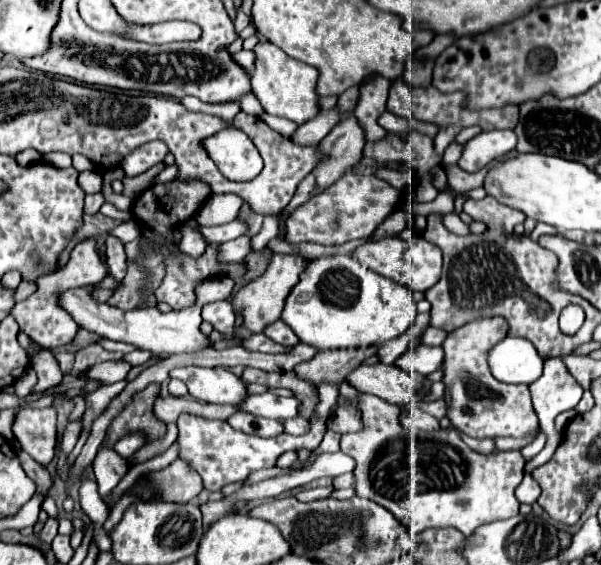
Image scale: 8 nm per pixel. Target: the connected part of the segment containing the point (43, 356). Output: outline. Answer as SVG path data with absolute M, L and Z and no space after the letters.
M20 333L18 339L20 339L20 345L28 351L30 361L32 361L30 365L32 365L32 369L38 375L38 383L34 385L32 391L34 393L42 393L42 391L46 391L50 387L60 385L62 383L62 371L60 371L56 359L54 359L52 351L50 349L42 349L42 347L40 349L34 349L32 341L26 337L25 333Z

